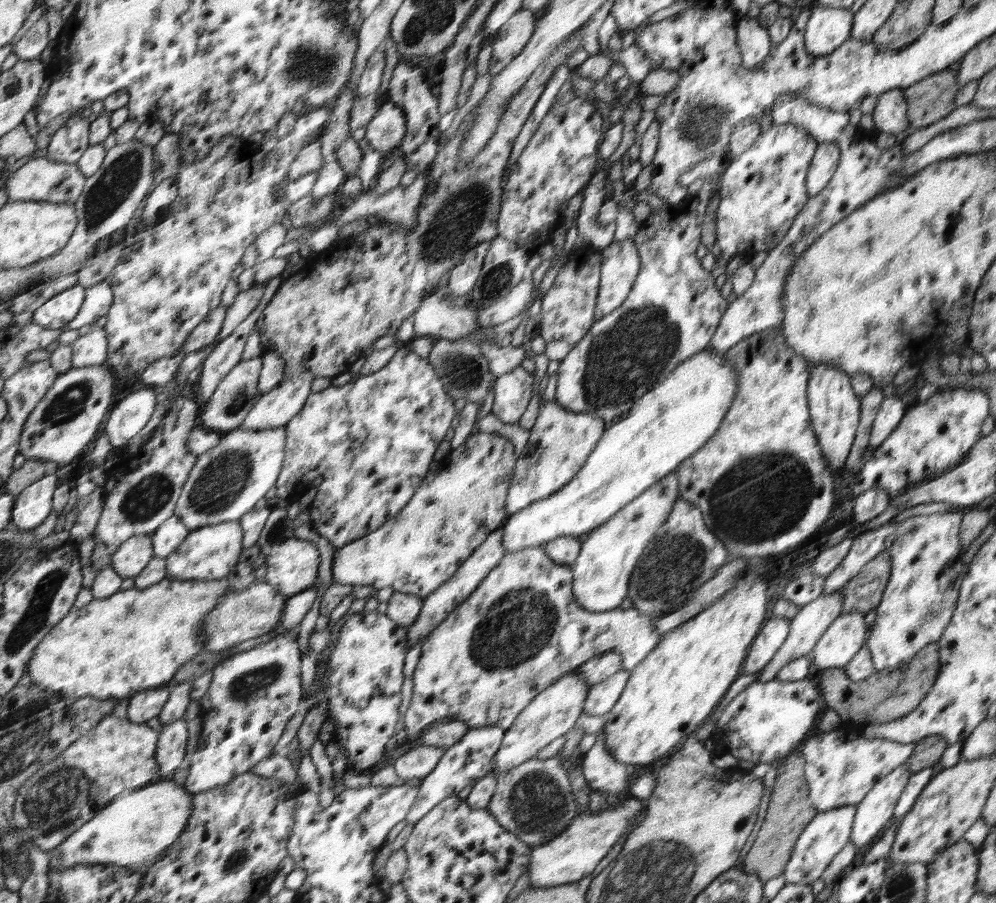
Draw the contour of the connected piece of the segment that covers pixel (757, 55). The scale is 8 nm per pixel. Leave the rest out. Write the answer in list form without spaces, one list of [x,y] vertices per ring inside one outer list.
[[[743,17],[742,28],[738,28],[738,44],[744,57],[744,66],[751,69],[768,56],[773,42],[769,31],[762,28],[754,17]]]

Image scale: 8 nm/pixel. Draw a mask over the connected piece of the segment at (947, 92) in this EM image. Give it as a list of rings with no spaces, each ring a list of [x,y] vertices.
[[[946,69],[927,76],[912,87],[904,89],[909,103],[909,126],[912,132],[928,127],[950,114],[957,96],[956,74]]]

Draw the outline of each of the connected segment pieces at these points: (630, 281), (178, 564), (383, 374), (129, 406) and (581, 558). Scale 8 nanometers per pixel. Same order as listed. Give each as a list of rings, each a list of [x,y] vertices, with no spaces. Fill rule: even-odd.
[[[631,239],[612,242],[603,252],[597,320],[617,311],[625,303],[641,270],[640,250]]]
[[[239,521],[215,524],[191,531],[184,544],[168,559],[167,576],[180,580],[222,580],[228,578],[241,556],[244,530]]]
[[[400,344],[384,368],[368,376],[359,376],[342,386],[334,387],[331,384],[315,392],[309,396],[300,414],[285,424],[288,437],[285,461],[277,479],[275,494],[287,498],[286,492],[290,492],[296,482],[312,482],[324,476],[324,482],[317,487],[316,496],[308,506],[310,524],[318,534],[328,538],[335,549],[356,542],[357,538],[370,534],[394,518],[408,504],[426,476],[436,448],[444,438],[448,438],[446,430],[452,430],[450,424],[454,416],[454,399],[444,392],[434,368],[427,359],[413,351],[410,344]]]
[[[150,388],[134,391],[111,412],[104,432],[112,437],[113,446],[124,446],[138,436],[152,420],[158,406],[158,394]]]
[[[676,474],[666,475],[608,522],[588,533],[588,538],[581,544],[579,555],[571,565],[574,569],[574,596],[582,608],[604,612],[612,611],[622,604],[629,593],[628,583],[634,566],[645,546],[672,514],[678,498],[680,480]]]

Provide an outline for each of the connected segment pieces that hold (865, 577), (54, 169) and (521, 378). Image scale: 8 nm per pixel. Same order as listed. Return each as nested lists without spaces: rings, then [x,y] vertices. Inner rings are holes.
[[[888,550],[870,559],[860,572],[842,588],[844,600],[841,614],[874,611],[880,604],[891,575],[891,556]]]
[[[37,156],[26,161],[14,174],[8,175],[3,187],[10,196],[10,202],[49,201],[54,204],[77,205],[85,192],[88,180],[89,178],[81,172],[79,163],[58,162]]]
[[[521,366],[501,374],[493,384],[494,401],[491,413],[506,424],[514,424],[524,414],[532,398],[532,375]]]

